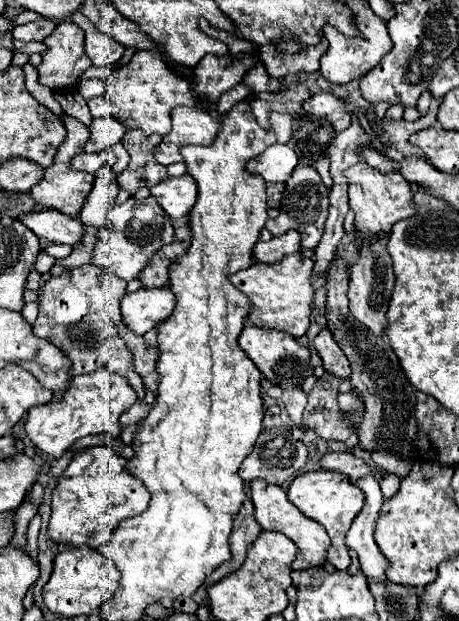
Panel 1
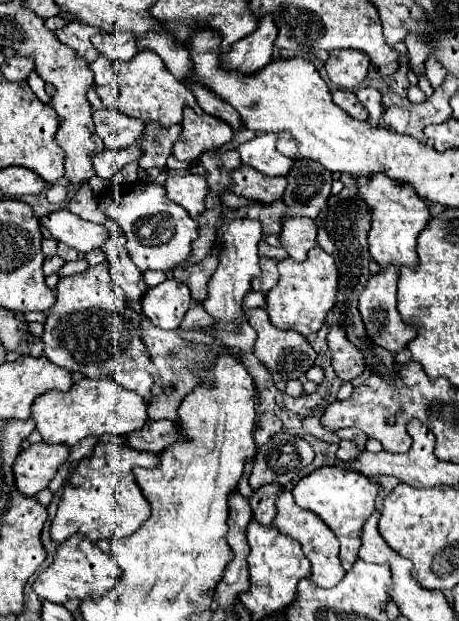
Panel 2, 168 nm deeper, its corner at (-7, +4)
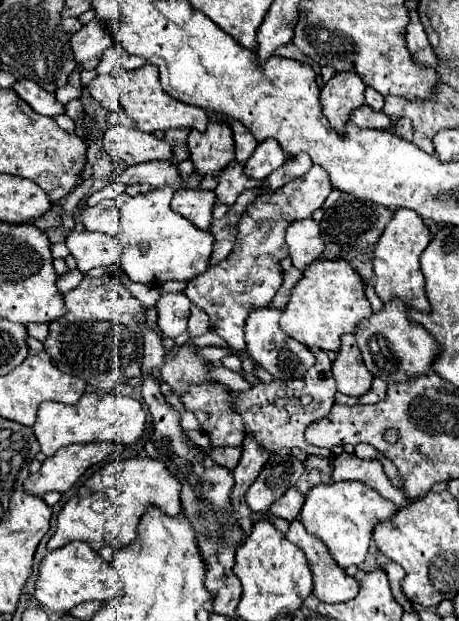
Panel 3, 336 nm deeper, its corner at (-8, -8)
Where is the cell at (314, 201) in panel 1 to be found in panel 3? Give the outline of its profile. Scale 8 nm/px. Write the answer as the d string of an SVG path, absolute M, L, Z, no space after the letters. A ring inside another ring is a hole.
M312 166L304 176L284 184L284 188L278 188L272 196L264 192L244 212L236 230L238 234L234 250L228 254L228 258L210 266L206 272L194 276L188 282L184 294L192 300L192 304L200 306L210 316L212 330L222 340L226 340L232 350L246 348L244 322L248 314L260 306L270 304L282 284L280 260L284 258L286 250L284 236L288 224L292 224L294 220L310 218L312 212L322 206L330 192L332 186L328 180L328 172L324 172L324 168L320 166Z

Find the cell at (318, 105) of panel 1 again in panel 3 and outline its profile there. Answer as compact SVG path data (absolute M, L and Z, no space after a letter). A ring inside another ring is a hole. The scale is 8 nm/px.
M368 104L356 108L356 112L352 114L352 122L360 128L380 128L380 130L388 130L392 126L390 118L384 112L376 112L372 110Z

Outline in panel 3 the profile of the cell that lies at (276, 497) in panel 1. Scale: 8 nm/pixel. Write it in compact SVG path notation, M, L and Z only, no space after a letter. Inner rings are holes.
M292 520L290 530L286 532L286 538L292 544L300 546L306 554L306 560L314 578L314 586L312 586L314 596L332 604L332 602L348 602L358 594L360 590L358 580L348 576L332 560L332 556L328 556L328 548L324 548L320 540L308 534L300 520Z

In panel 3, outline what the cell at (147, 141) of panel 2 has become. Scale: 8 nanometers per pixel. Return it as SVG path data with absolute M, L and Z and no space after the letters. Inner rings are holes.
M172 128L166 132L154 132L156 138L162 138L174 146L174 152L176 152L176 160L172 160L174 164L180 164L182 160L188 158L188 146L186 146L188 132L190 132L188 128Z

